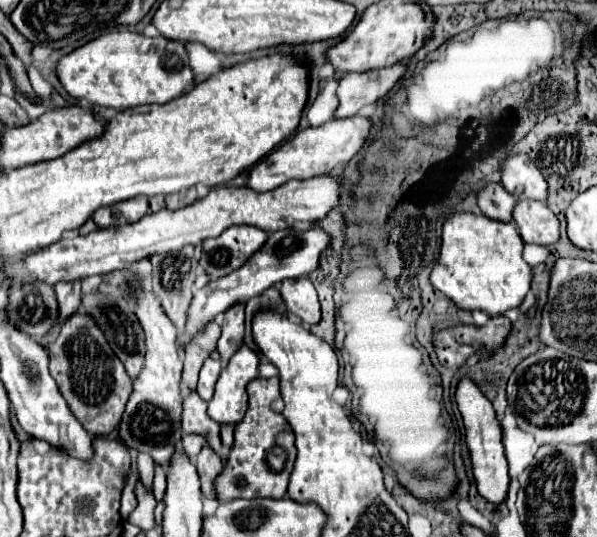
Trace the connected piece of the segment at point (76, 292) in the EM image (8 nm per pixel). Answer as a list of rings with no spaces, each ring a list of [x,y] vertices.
[[[59,281],[55,285],[59,299],[59,315],[69,317],[81,307],[81,281]]]

